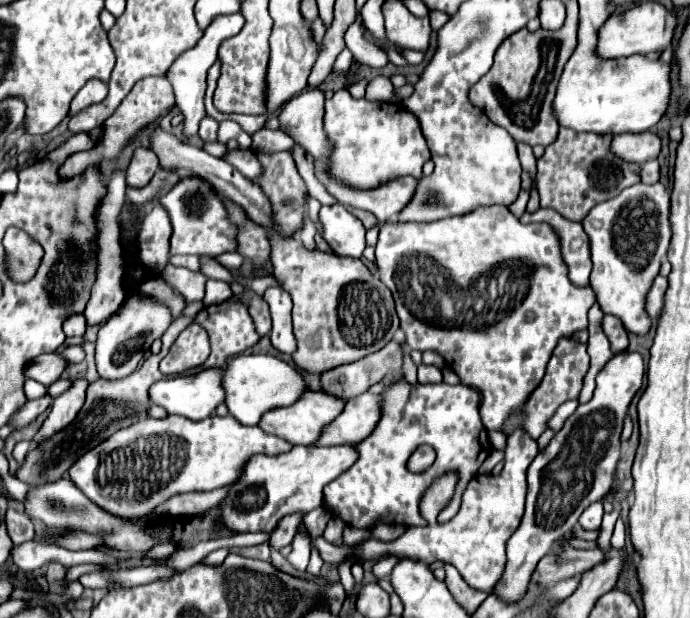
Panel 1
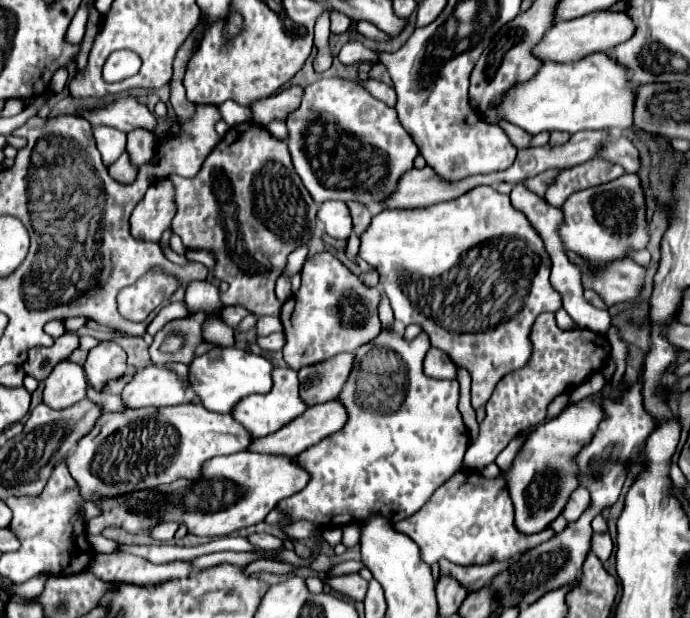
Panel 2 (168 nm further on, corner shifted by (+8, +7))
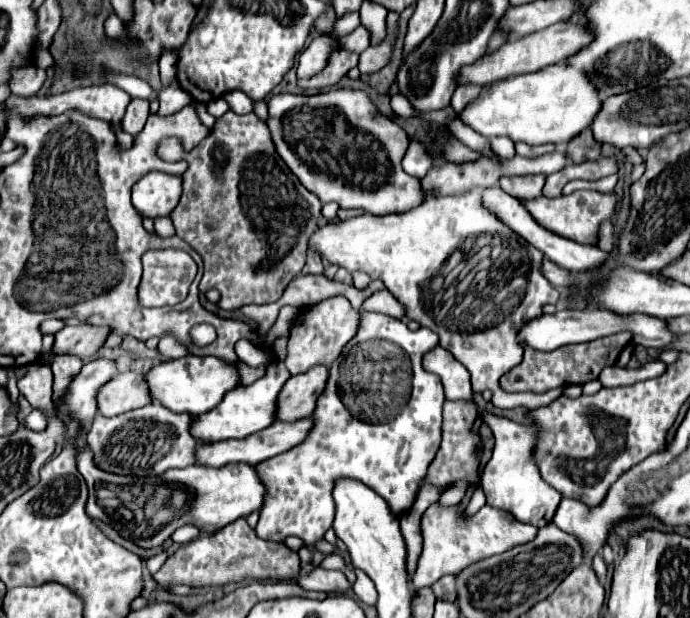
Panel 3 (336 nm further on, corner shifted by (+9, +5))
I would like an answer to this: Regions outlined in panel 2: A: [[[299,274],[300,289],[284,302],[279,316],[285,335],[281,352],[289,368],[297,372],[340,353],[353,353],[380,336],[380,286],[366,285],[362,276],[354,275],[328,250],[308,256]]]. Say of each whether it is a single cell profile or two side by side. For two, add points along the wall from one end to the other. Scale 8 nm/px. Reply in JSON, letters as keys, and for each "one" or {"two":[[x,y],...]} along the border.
{"A":"one"}

